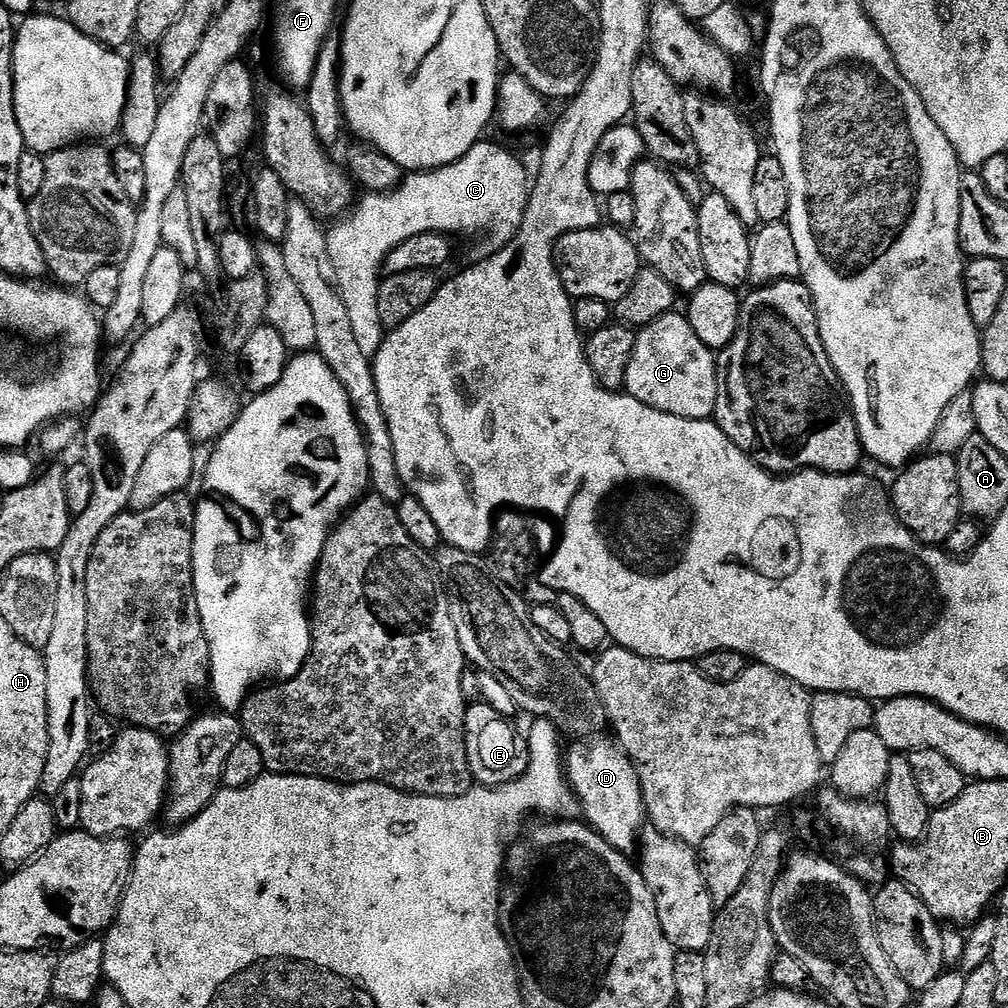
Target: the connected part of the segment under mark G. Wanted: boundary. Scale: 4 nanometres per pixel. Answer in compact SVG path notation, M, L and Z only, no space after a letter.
M673 310L659 316L653 324L647 324L636 334L634 354L630 358L630 366L626 370L624 388L627 395L638 402L675 416L684 416L688 420L707 420L716 411L718 398L718 374L716 373L717 353L713 349L704 347L704 344L694 334L687 315Z

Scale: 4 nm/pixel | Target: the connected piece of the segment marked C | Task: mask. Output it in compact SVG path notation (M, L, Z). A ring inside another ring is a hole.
M484 138L452 164L429 172L405 175L403 182L393 192L361 195L361 200L359 197L358 203L351 209L350 214L345 215L339 222L333 223L336 225L333 228L329 227L327 234L330 266L334 266L336 289L342 294L342 302L346 302L346 315L350 317L350 327L354 329L354 338L362 354L370 358L375 357L380 349L380 343L385 338L386 330L380 325L376 303L384 259L399 243L406 242L407 239L418 234L461 232L464 236L484 236L480 240L481 253L484 256L493 256L513 240L516 231L522 226L528 209L529 191L530 172L528 176L523 162L518 157L511 156L502 145L491 144L488 138Z

